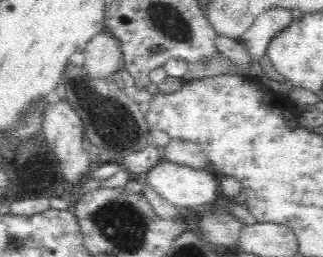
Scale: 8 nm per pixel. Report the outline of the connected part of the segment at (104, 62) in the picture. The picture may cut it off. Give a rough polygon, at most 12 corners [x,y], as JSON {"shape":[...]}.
{"shape":[[105,31],[80,50],[92,80],[112,79],[124,65],[119,42]]}

